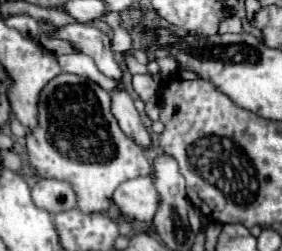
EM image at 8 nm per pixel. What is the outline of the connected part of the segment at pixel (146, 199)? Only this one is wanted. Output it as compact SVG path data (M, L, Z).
M141 176L119 184L113 192L113 204L127 218L151 222L155 206L159 204L159 194L155 194L151 176Z

